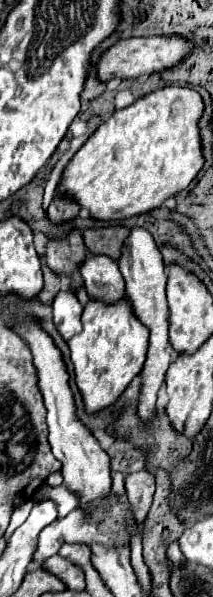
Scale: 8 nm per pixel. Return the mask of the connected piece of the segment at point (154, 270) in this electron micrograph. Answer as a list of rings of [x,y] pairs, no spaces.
[[[133,227],[127,243],[123,243],[123,255],[119,257],[119,269],[125,279],[125,291],[127,297],[133,305],[135,315],[149,327],[151,339],[149,339],[149,351],[147,351],[147,361],[143,367],[143,385],[141,385],[141,395],[139,395],[139,415],[141,419],[151,419],[155,413],[155,403],[157,403],[157,393],[163,385],[165,371],[171,363],[171,355],[165,351],[169,343],[167,335],[167,303],[165,303],[165,283],[167,283],[167,273],[165,273],[165,263],[159,253],[159,247],[153,239],[153,235],[145,227]]]

